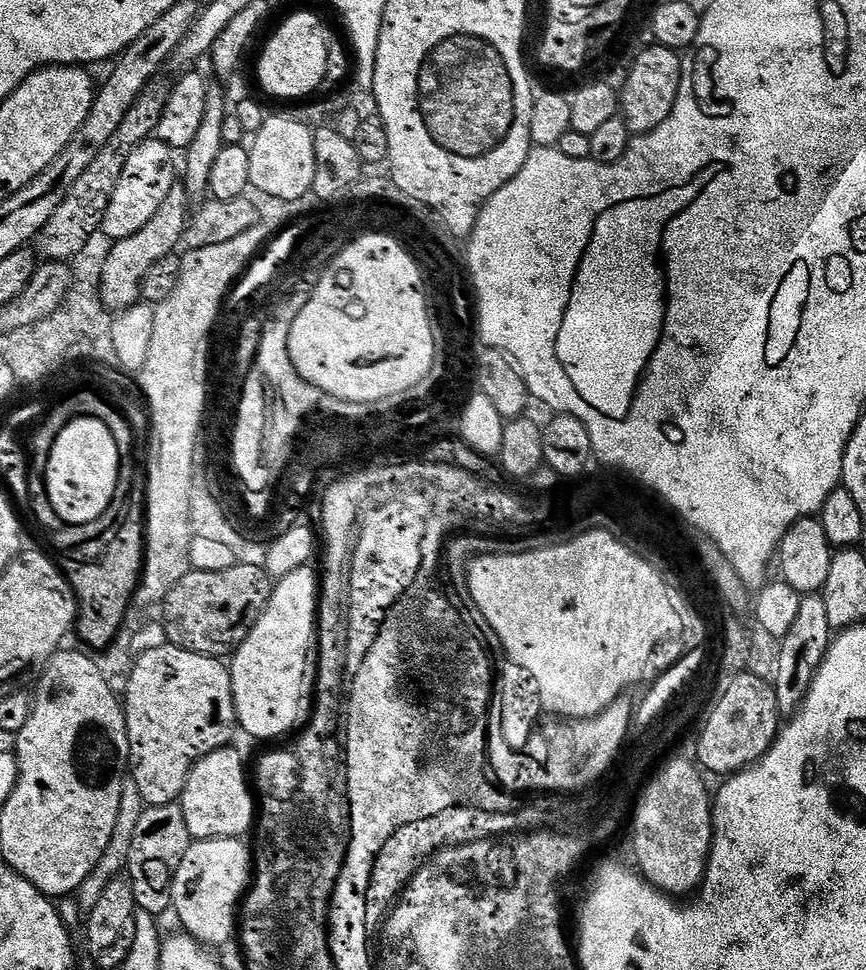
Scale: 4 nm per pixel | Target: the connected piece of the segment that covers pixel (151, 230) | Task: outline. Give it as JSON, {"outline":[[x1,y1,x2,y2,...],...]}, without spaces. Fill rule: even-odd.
{"outline":[[177,182,166,194,166,202,158,206,154,218,138,230,138,234,130,234,130,238,122,238,111,245,108,257,104,260,104,265,100,268,100,288,98,295,104,307,113,313,119,314,127,311,135,305,142,296,142,285,146,274,162,258,173,255,181,247,184,239,184,225,188,223,190,216,190,197,185,191,183,183]]}

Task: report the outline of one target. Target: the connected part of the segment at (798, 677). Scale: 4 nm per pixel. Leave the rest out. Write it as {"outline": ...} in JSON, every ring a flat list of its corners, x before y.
{"outline":[[808,594,801,597,797,617,784,637,779,641,780,650,776,662,776,676,772,685,776,692,776,705,781,715,793,715,803,704,812,684,816,669,820,668,832,641,832,629,826,617,826,604,821,595]]}

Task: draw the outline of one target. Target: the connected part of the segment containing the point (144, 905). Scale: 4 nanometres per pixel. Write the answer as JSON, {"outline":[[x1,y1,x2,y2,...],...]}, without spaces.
{"outline":[[179,803,153,804,132,828,132,845,128,848,128,876,139,911,161,914,172,908,172,879,186,854,190,837]]}

